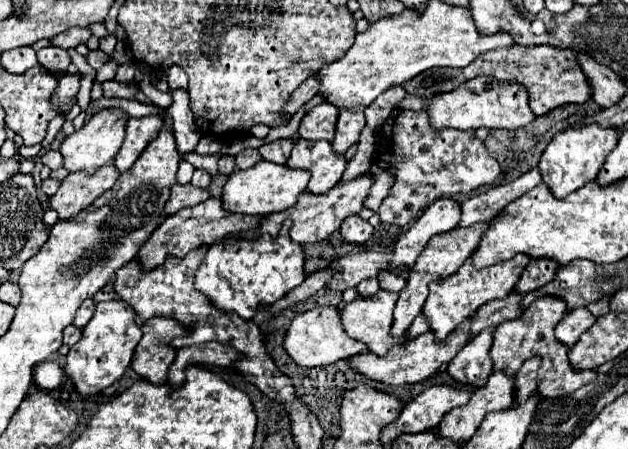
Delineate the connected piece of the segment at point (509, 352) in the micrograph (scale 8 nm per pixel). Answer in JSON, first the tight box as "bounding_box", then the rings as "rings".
{"bounding_box":[490,295,598,399],"rings":[[[542,295],[530,303],[522,311],[520,317],[510,319],[502,325],[496,327],[494,333],[494,343],[490,349],[490,357],[494,359],[494,371],[504,371],[506,375],[516,375],[516,371],[522,367],[522,363],[528,357],[540,355],[542,357],[542,367],[538,369],[538,391],[546,399],[556,399],[564,395],[572,395],[576,389],[592,383],[598,377],[598,369],[576,369],[568,361],[568,345],[564,347],[562,341],[556,339],[554,327],[566,313],[566,303],[564,299],[558,299],[554,295]]]}

